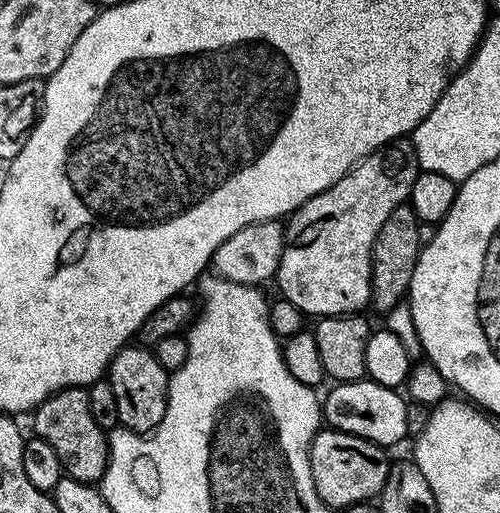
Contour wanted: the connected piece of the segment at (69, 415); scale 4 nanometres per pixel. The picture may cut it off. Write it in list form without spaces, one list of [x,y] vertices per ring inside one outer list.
[[[71,387],[55,391],[34,408],[32,417],[32,423],[36,426],[35,438],[44,439],[46,445],[50,445],[50,449],[58,453],[58,461],[64,467],[65,476],[83,483],[99,484],[104,477],[104,470],[108,468],[108,435],[90,414],[87,390]]]

